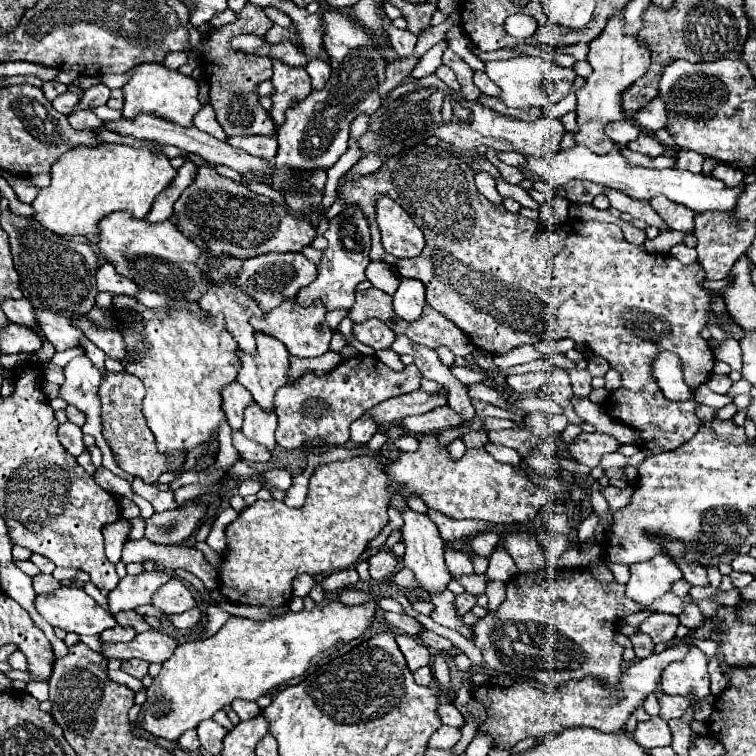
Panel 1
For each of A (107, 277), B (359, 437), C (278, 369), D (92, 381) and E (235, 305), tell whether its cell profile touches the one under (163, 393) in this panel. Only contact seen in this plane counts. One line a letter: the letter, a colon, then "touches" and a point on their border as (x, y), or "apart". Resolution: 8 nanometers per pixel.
A: touches (125, 295)
B: apart
C: touches (240, 365)
D: apart
E: touches (225, 327)

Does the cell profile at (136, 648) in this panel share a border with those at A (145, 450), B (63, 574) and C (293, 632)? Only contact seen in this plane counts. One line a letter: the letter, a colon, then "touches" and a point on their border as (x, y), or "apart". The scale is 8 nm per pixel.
A: apart
B: apart
C: touches (171, 654)

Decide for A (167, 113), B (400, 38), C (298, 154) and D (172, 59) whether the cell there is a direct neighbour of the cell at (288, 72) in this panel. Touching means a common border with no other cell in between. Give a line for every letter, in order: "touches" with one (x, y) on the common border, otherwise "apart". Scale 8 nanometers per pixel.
A: apart
B: apart
C: touches (292, 107)
D: apart

